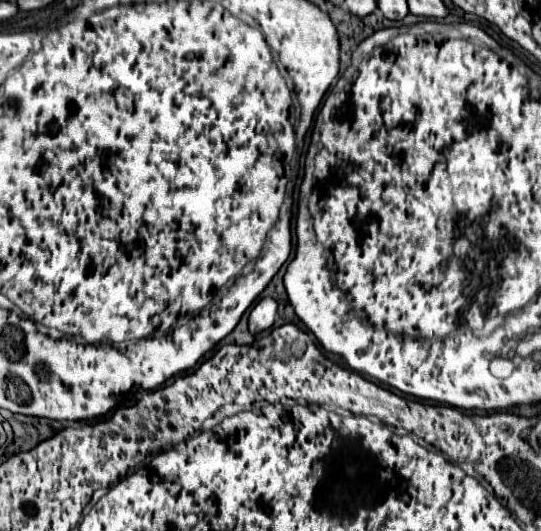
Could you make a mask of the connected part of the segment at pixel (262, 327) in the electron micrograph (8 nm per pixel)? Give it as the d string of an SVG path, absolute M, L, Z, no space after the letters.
M264 297L254 305L254 309L250 311L250 317L248 317L248 329L252 335L258 335L274 325L276 307L278 307L276 301L270 297Z

